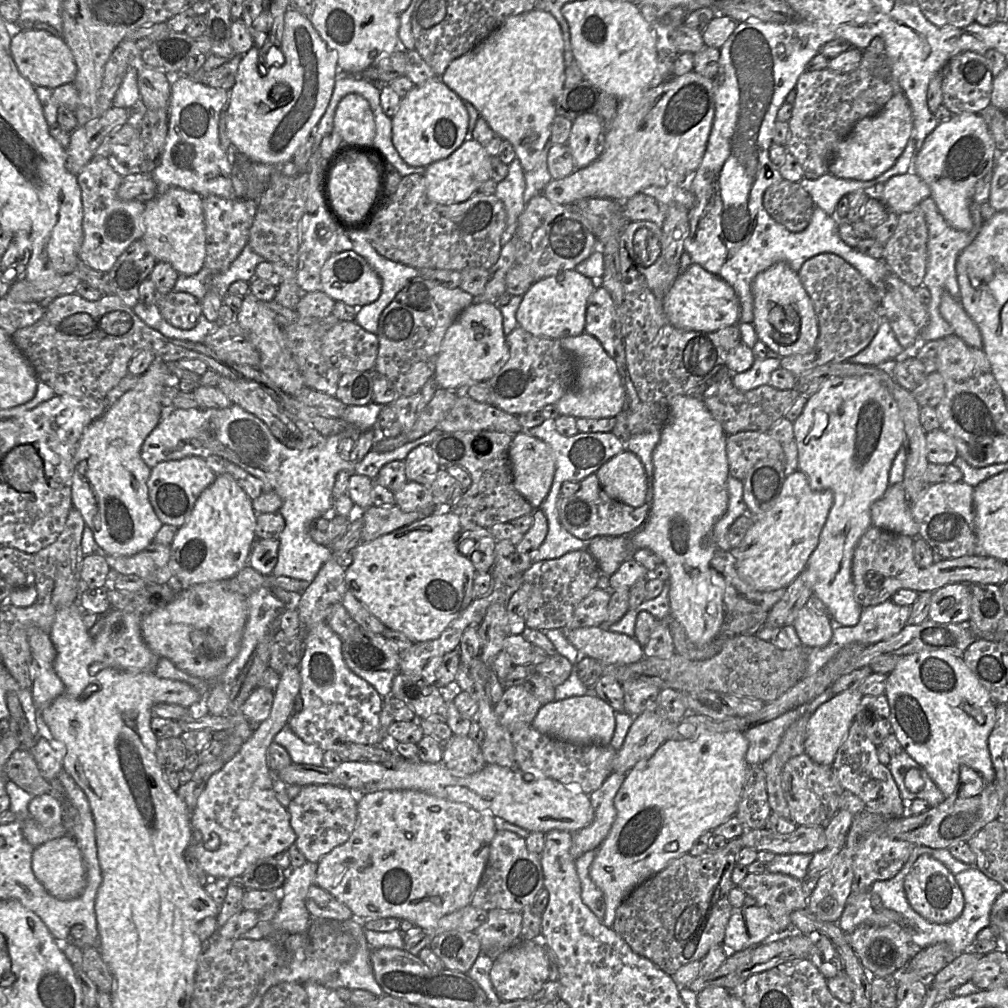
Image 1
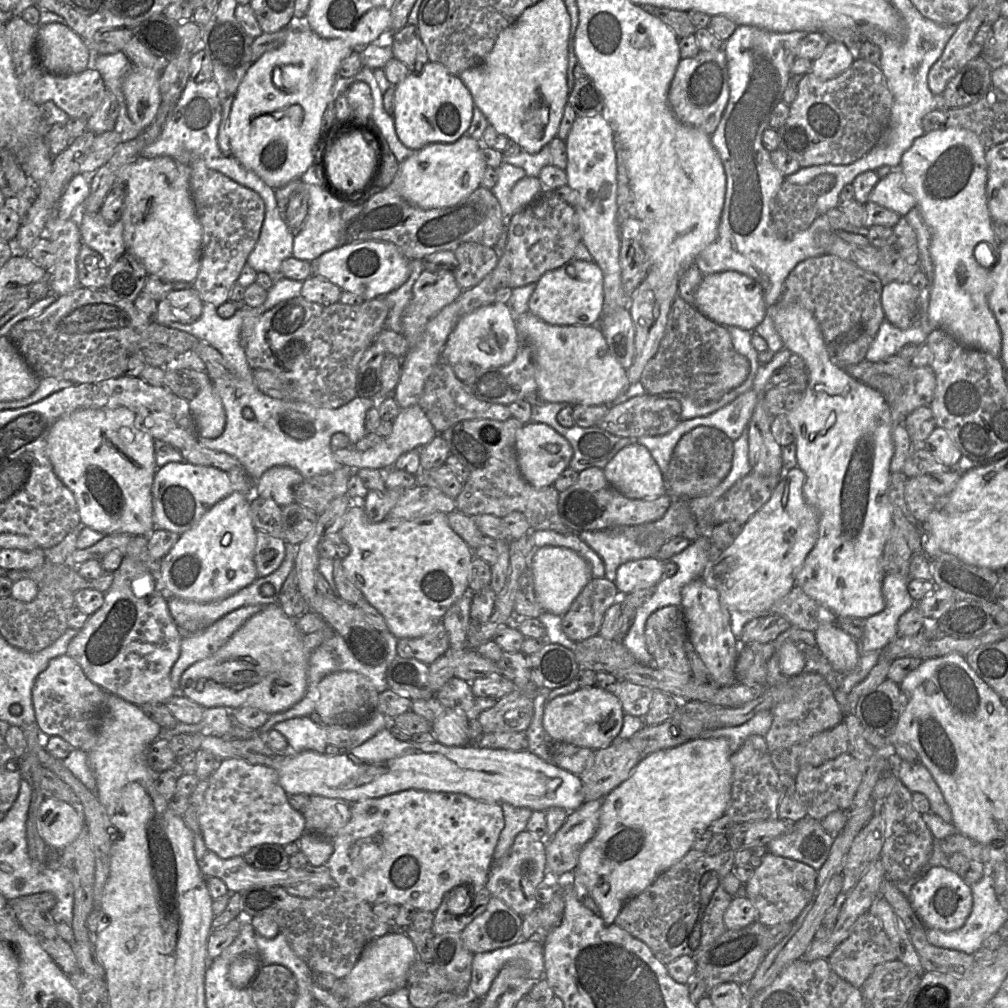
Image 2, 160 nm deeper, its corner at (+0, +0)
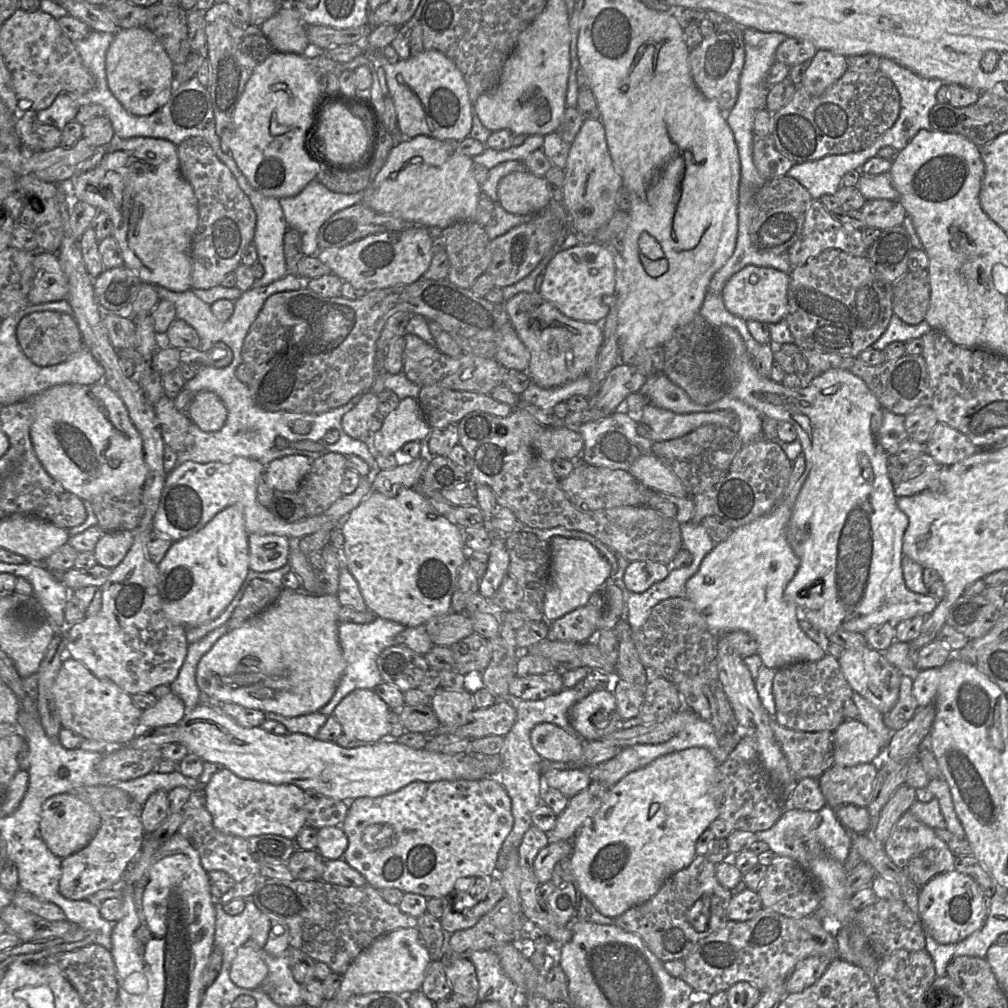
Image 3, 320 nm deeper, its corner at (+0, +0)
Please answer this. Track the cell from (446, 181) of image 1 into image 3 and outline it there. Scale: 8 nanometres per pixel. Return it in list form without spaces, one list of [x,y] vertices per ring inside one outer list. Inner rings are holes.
[[[418,135],[396,143],[366,190],[362,202],[372,210],[418,226],[445,229],[459,221],[474,221],[481,184],[473,173],[473,157],[457,149],[459,141],[441,141]]]

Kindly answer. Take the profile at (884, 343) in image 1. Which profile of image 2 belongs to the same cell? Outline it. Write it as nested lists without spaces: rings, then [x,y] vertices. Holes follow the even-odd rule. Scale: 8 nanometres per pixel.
[[[884,319],[866,353],[865,360],[876,363],[886,357],[898,355],[905,345],[921,346],[925,344],[927,336],[928,334],[918,324],[913,324],[910,328],[901,330]]]

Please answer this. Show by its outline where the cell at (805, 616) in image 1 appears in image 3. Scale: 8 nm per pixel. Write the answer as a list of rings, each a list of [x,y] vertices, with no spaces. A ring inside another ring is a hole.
[[[869,646],[864,648],[841,649],[837,656],[842,673],[852,688],[872,704],[877,710],[885,714],[896,704],[902,674],[883,656],[883,652],[876,651]]]

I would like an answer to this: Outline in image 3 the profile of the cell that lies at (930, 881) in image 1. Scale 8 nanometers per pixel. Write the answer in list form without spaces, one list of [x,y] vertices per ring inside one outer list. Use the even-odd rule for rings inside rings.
[[[955,869],[941,873],[919,892],[919,916],[924,928],[941,944],[958,943],[982,927],[988,914],[988,899],[978,884],[968,875]]]

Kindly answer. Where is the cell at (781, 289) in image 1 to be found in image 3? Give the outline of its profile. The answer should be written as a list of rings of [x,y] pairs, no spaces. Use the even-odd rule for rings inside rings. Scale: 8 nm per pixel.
[[[723,325],[717,328],[717,331],[725,347],[725,378],[727,392],[731,393],[738,400],[758,410],[763,417],[789,422],[793,425],[796,429],[798,440],[801,443],[802,455],[806,460],[806,477],[793,505],[791,517],[786,529],[787,541],[793,552],[799,558],[800,564],[795,575],[787,584],[784,594],[789,601],[796,605],[798,619],[807,619],[819,633],[823,633],[828,637],[837,630],[863,633],[874,625],[888,623],[891,620],[901,621],[916,616],[927,616],[932,613],[939,600],[929,593],[917,594],[910,591],[904,582],[901,560],[904,555],[903,536],[908,526],[908,518],[898,508],[896,503],[895,488],[891,483],[887,471],[887,458],[889,454],[883,449],[879,439],[879,430],[883,421],[883,407],[866,383],[849,371],[830,369],[815,377],[806,388],[787,388],[782,383],[776,383],[770,377],[763,377],[757,372],[753,358],[747,351],[741,335],[735,328]],[[814,584],[819,587],[818,608],[814,608],[812,604],[809,604],[809,594],[806,593]]]

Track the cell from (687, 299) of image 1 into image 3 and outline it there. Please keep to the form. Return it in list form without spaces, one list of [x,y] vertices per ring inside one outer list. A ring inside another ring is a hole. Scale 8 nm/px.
[[[748,265],[734,274],[721,292],[725,308],[733,315],[747,321],[774,324],[784,320],[788,300],[789,273],[771,267]]]

